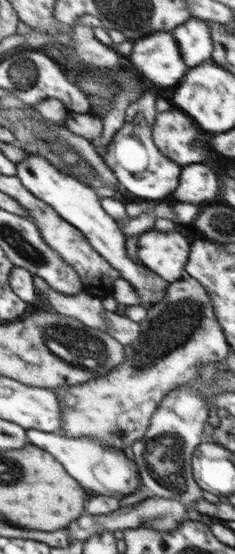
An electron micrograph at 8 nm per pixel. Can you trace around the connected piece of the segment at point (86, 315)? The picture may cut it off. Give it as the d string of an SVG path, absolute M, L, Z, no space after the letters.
M33 275L33 283L35 288L43 292L45 298L48 298L54 312L75 318L84 326L107 332L105 309L101 298L93 297L86 290L73 295L56 292L43 278L36 275Z

